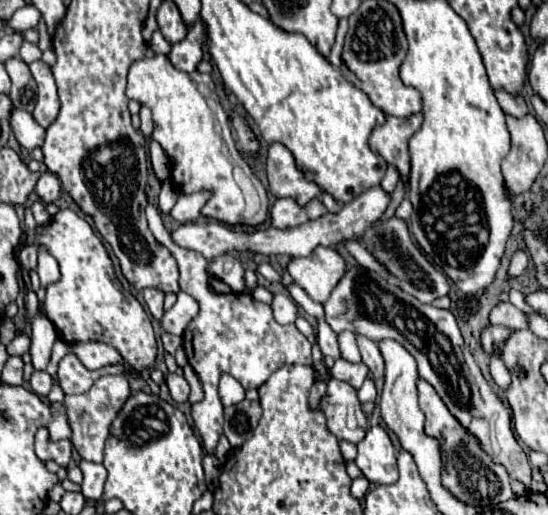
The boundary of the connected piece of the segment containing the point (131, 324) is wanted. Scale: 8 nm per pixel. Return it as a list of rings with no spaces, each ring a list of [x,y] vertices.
[[[59,210],[45,226],[37,226],[35,242],[23,244],[17,250],[17,260],[25,270],[37,268],[37,248],[43,244],[51,256],[61,266],[63,284],[49,284],[45,288],[45,312],[47,318],[55,324],[57,334],[65,342],[105,342],[111,344],[119,354],[121,362],[105,366],[101,370],[87,370],[75,354],[67,354],[59,362],[57,382],[65,394],[83,394],[87,392],[99,376],[105,374],[123,374],[125,366],[133,366],[137,372],[151,370],[157,358],[157,342],[153,336],[151,322],[135,298],[123,296],[123,286],[113,274],[113,264],[93,228],[79,218],[73,210]]]

